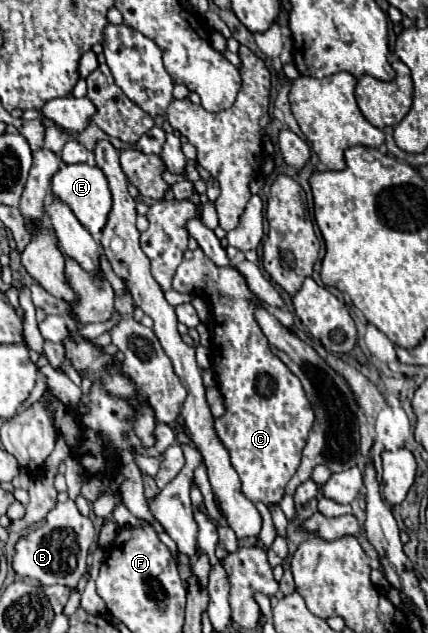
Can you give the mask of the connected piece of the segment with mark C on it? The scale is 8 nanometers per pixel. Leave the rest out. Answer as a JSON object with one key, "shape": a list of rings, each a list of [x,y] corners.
{"shape":[[[201,249],[185,251],[173,277],[173,289],[199,295],[211,311],[211,367],[225,401],[225,413],[215,419],[215,431],[229,451],[231,465],[239,473],[241,493],[257,503],[277,505],[285,495],[285,485],[295,475],[309,427],[313,407],[301,381],[269,351],[263,331],[253,313],[257,297],[247,287],[243,275],[231,267],[217,267]]]}

